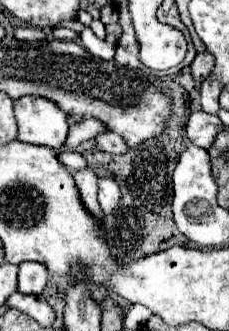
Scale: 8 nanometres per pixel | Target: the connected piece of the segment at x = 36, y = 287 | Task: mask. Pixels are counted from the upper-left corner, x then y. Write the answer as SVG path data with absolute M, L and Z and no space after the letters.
M21 263L17 291L23 295L39 295L47 283L47 269L39 263Z

